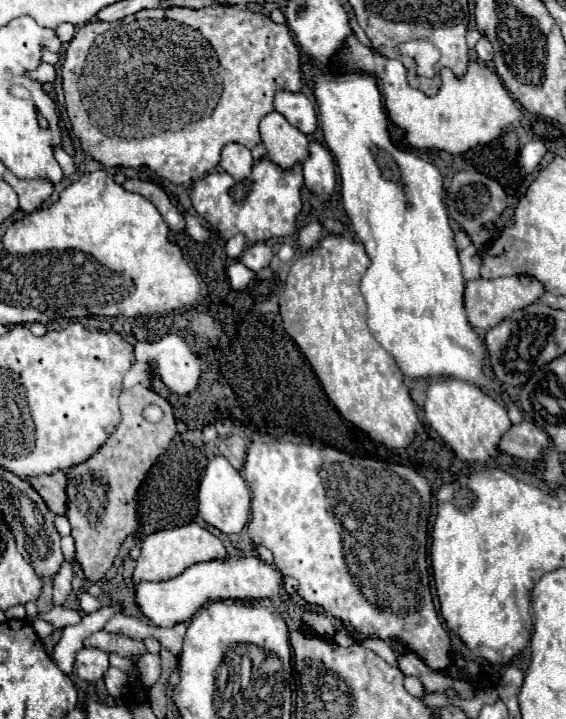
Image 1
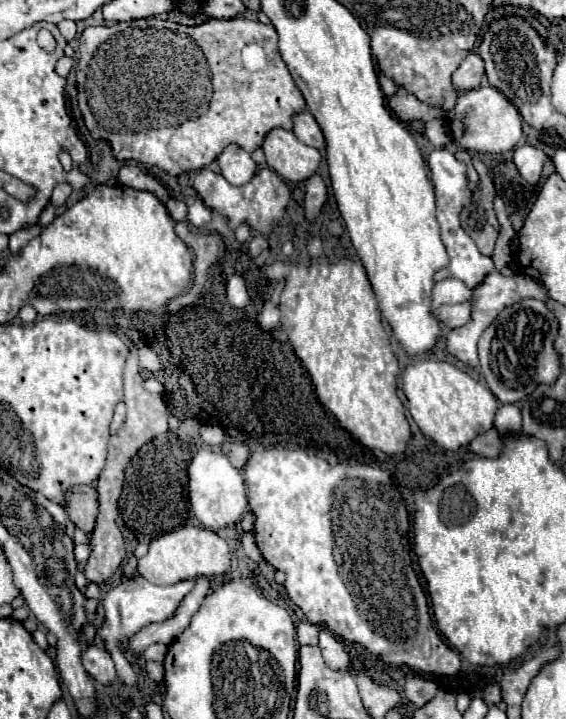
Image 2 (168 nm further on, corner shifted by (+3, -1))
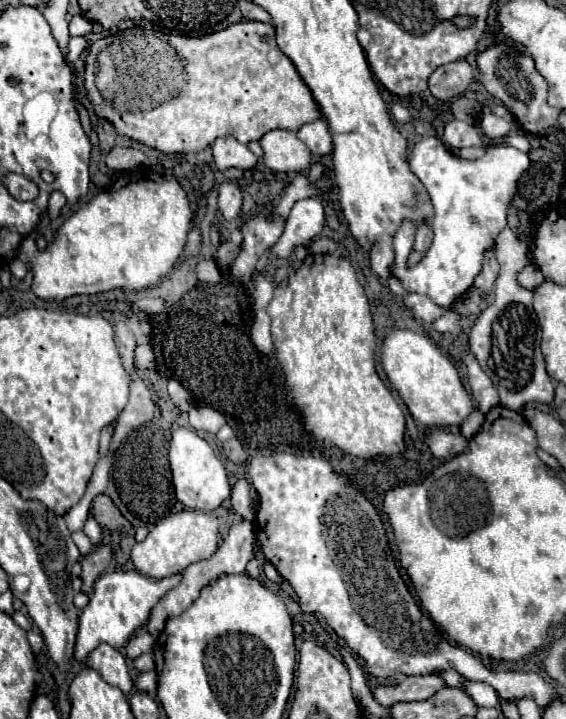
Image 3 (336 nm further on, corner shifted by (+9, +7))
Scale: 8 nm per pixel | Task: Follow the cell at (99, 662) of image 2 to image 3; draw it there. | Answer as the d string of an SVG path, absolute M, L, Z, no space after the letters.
M101 643L97 649L89 653L89 657L85 659L85 665L95 669L103 677L103 681L119 687L123 693L129 693L133 689L133 681L131 681L125 657L117 649Z

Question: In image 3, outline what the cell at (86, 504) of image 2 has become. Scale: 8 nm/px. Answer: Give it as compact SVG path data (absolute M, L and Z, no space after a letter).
M97 495L91 503L91 513L95 517L95 521L99 523L99 527L103 529L113 529L113 531L121 531L121 535L127 537L127 547L131 547L135 543L135 529L133 525L119 513L119 509L113 505L113 501L107 495Z

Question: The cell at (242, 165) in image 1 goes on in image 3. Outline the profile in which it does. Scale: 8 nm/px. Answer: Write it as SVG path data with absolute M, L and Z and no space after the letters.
M219 137L211 147L213 147L215 167L219 171L225 171L229 167L253 169L257 163L257 157L247 149L247 145L239 143L235 137Z

